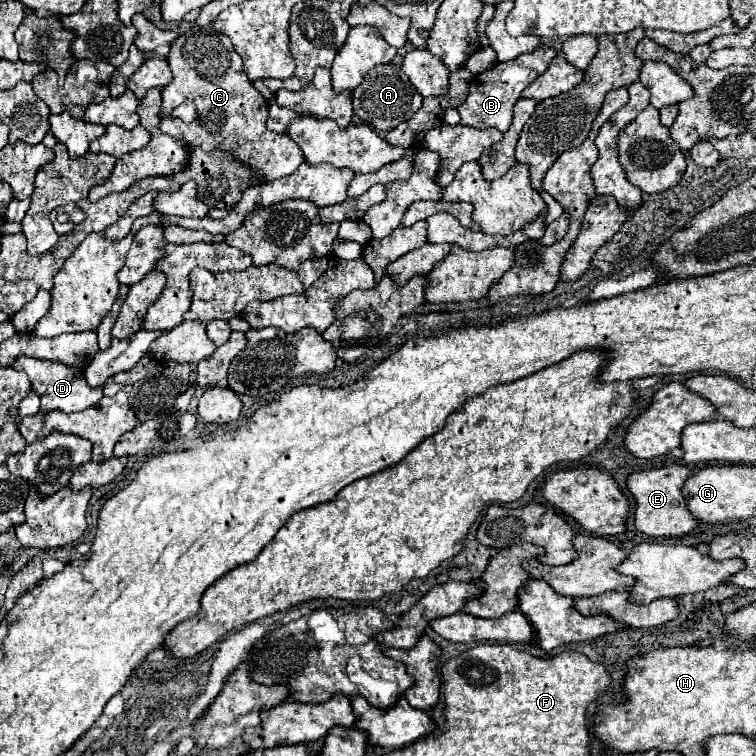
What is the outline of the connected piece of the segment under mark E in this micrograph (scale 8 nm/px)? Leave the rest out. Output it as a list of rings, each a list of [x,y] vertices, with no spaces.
[[[669,464],[663,468],[655,468],[655,470],[633,472],[629,476],[627,486],[637,500],[635,528],[639,532],[653,536],[653,538],[683,536],[701,524],[701,520],[697,516],[691,516],[691,512],[687,512],[687,498],[683,496],[683,490],[681,490],[691,474],[693,474],[693,468],[689,468],[687,464]]]

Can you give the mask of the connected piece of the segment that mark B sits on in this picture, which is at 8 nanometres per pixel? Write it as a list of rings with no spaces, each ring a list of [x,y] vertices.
[[[541,46],[535,52],[523,54],[515,60],[497,62],[487,72],[473,76],[473,80],[469,84],[467,100],[457,108],[457,112],[461,116],[461,124],[473,126],[473,128],[497,128],[501,132],[507,132],[511,118],[513,118],[513,104],[519,100],[521,92],[547,70],[549,62],[555,56],[557,56],[557,52],[553,48]]]

